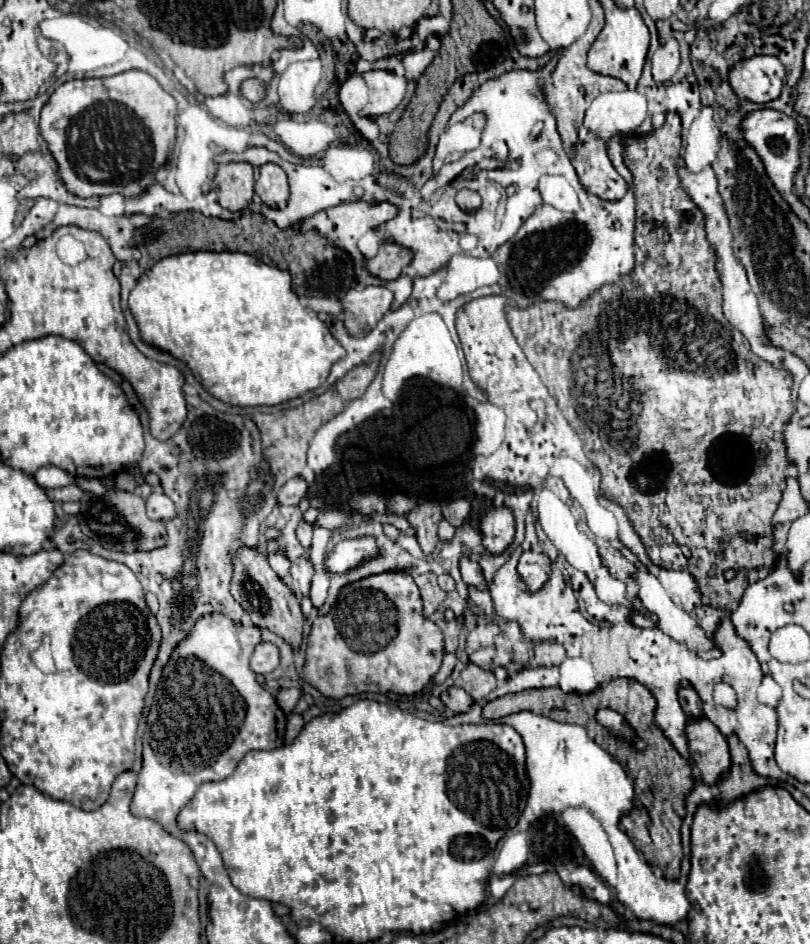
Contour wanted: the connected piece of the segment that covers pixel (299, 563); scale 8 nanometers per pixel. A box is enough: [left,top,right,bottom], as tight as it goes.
[290,558,314,598]

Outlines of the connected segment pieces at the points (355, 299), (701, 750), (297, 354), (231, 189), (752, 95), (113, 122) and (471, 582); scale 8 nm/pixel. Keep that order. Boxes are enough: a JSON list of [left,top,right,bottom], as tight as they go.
[[342,286,394,338],[686,716,730,784],[130,252,346,408],[216,162,254,210],[728,56,784,104],[40,70,176,198],[460,558,486,590]]

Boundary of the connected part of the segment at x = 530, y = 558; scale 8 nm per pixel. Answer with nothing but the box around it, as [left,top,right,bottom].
[518,552,550,592]

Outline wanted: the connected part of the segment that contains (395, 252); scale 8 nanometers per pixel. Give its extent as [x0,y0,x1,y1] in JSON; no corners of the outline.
[366,244,412,280]

